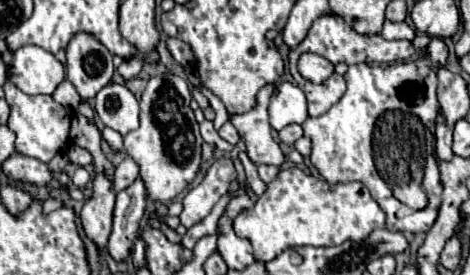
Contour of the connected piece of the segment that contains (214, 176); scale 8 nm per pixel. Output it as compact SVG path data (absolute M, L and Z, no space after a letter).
M228 158L214 160L204 180L186 194L182 202L184 210L180 214L180 222L186 228L192 228L194 224L202 222L210 214L214 204L228 192L232 180L236 180L236 168L232 160Z

